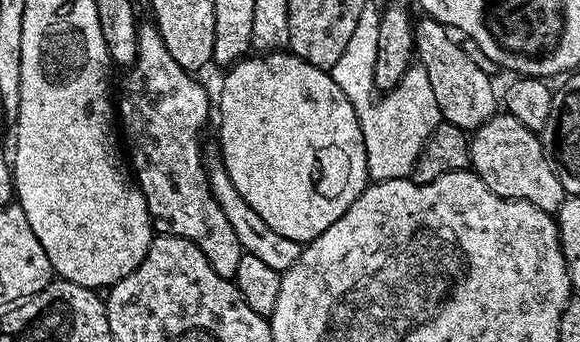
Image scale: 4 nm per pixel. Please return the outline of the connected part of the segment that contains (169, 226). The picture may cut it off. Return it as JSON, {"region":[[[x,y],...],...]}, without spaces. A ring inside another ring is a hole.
{"region":[[[150,20],[139,21],[136,60],[125,74],[122,91],[119,94],[117,91],[116,94],[116,114],[120,119],[125,145],[126,142],[130,145],[128,162],[138,186],[142,189],[153,229],[158,234],[171,234],[184,240],[192,240],[192,244],[196,244],[200,252],[204,252],[208,264],[212,264],[216,273],[233,280],[244,251],[240,240],[236,240],[236,231],[232,229],[232,224],[228,224],[228,216],[224,216],[224,208],[220,208],[220,204],[216,204],[212,196],[204,165],[202,129],[210,118],[210,110],[212,114],[212,98],[206,95],[205,88],[194,79],[197,77],[191,71],[180,68],[180,64],[172,60],[157,26]]]}

